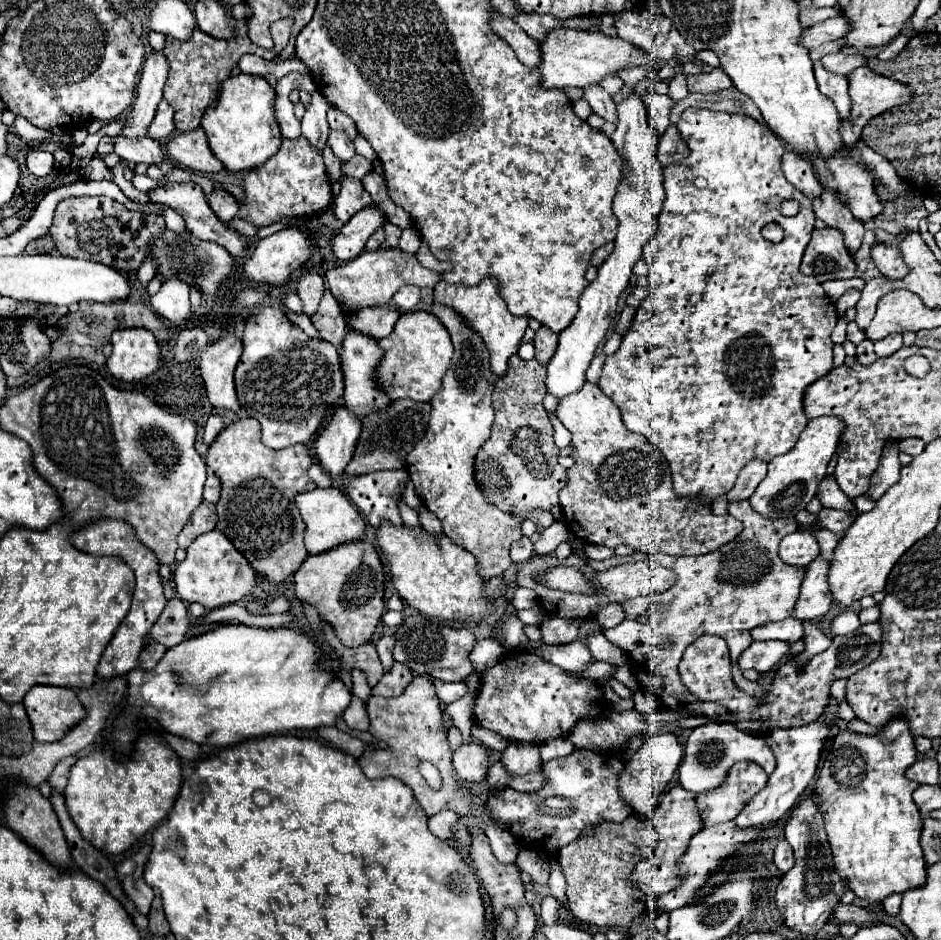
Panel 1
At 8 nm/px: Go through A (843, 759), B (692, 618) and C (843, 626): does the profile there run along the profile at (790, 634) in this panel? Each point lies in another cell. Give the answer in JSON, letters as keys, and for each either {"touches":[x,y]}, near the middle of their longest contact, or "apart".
{"A":"apart","B":{"touches":[766,623]},"C":"apart"}

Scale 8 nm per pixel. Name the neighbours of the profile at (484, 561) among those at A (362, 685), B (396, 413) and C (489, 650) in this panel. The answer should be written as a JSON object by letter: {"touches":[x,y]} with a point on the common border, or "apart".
{"A":"apart","B":{"touches":[422,435]},"C":"apart"}

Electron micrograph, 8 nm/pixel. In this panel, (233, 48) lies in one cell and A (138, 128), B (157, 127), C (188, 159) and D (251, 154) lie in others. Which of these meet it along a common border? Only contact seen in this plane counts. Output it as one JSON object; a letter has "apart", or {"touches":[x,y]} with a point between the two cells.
{"A":{"touches":[167,73]},"B":{"touches":[174,112]},"C":{"touches":[188,130]},"D":{"touches":[216,99]}}

